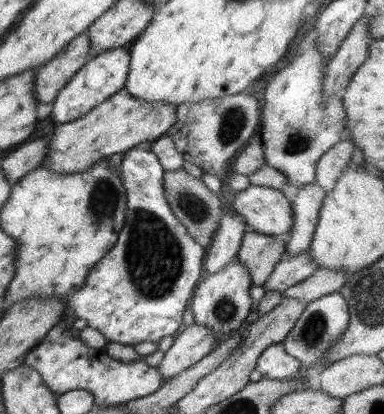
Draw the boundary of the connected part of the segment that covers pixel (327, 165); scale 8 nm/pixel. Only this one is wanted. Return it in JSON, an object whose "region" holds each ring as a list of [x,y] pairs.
{"region":[[[341,140],[329,148],[320,158],[315,173],[317,182],[326,192],[330,192],[342,176],[342,171],[352,164],[354,144],[350,140]]]}

